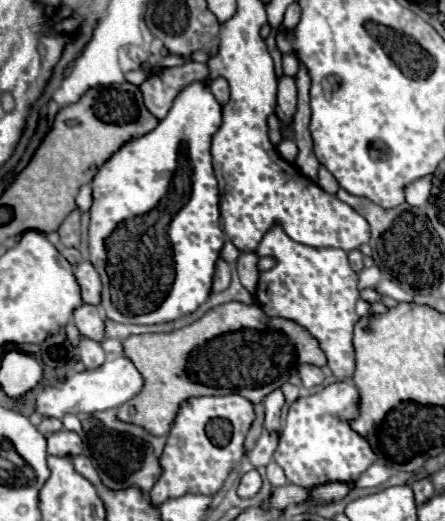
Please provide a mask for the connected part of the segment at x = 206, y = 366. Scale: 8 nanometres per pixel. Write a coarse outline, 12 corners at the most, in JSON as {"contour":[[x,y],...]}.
{"contour":[[242,302],[128,336],[144,386],[118,420],[170,432],[192,396],[258,404],[326,364],[292,320]]}

